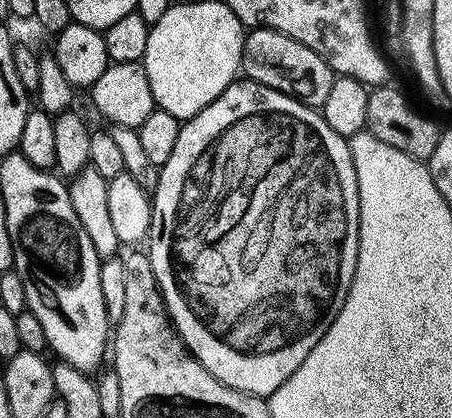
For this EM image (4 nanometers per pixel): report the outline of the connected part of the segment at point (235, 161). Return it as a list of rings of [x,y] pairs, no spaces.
[[[249,80],[234,81],[219,98],[212,100],[212,104],[204,107],[198,115],[183,121],[181,127],[182,131],[180,132],[180,136],[176,136],[176,148],[172,148],[172,156],[168,156],[166,163],[160,167],[158,171],[158,183],[152,192],[150,232],[148,235],[148,243],[150,242],[150,246],[148,245],[148,253],[152,260],[152,272],[156,272],[156,280],[162,289],[162,295],[166,301],[166,310],[170,313],[170,321],[178,329],[178,335],[182,338],[182,343],[190,349],[190,353],[194,355],[194,359],[200,364],[204,364],[204,368],[208,368],[208,372],[212,372],[212,376],[216,376],[216,380],[220,380],[226,386],[232,387],[233,390],[239,390],[245,394],[269,396],[276,392],[276,388],[280,388],[280,384],[284,384],[284,380],[288,380],[288,376],[292,376],[292,372],[296,372],[296,368],[300,368],[300,364],[304,364],[304,356],[308,356],[308,352],[312,352],[312,348],[316,348],[320,336],[324,336],[324,332],[328,332],[328,328],[336,320],[340,308],[344,308],[344,300],[352,288],[352,280],[356,272],[356,260],[358,259],[360,196],[358,195],[358,173],[352,164],[350,144],[347,139],[341,138],[336,132],[332,132],[332,128],[328,128],[328,124],[315,107],[305,106],[305,104],[296,101],[292,96],[288,96],[284,92],[276,92],[264,84],[256,84]]]

